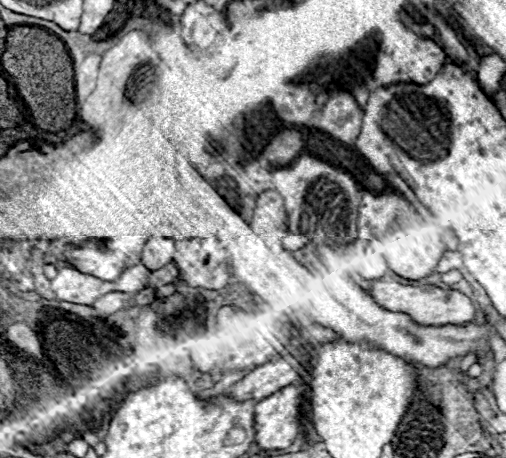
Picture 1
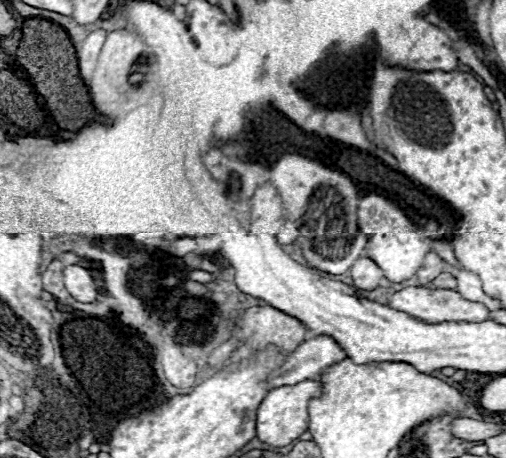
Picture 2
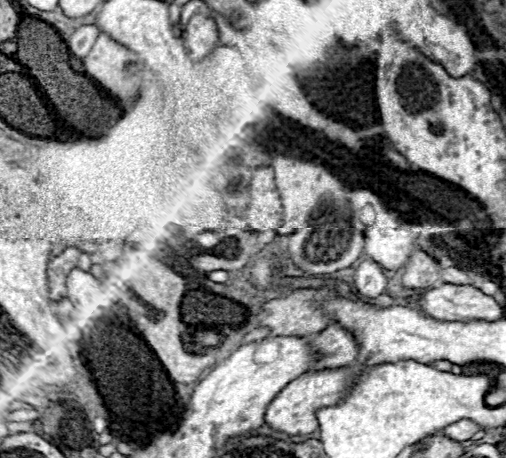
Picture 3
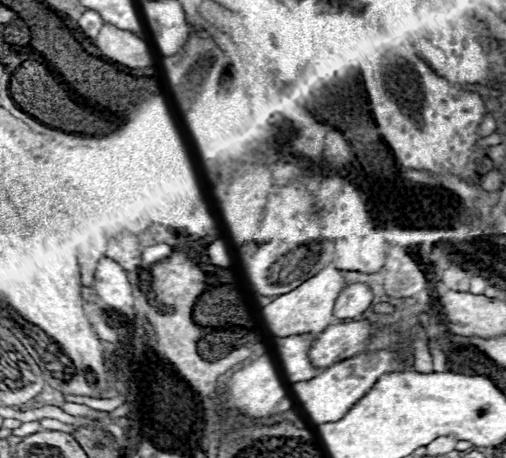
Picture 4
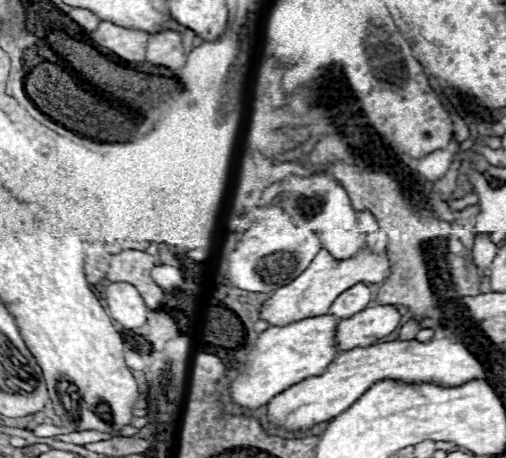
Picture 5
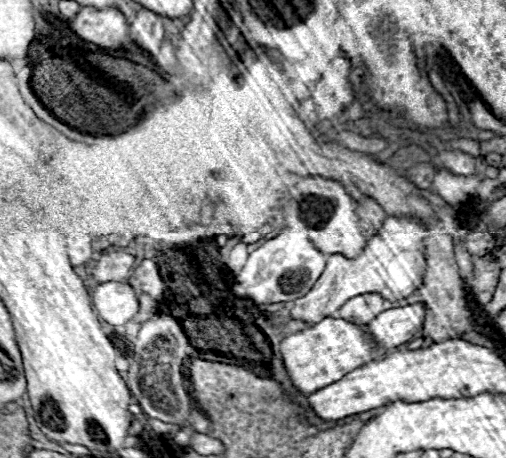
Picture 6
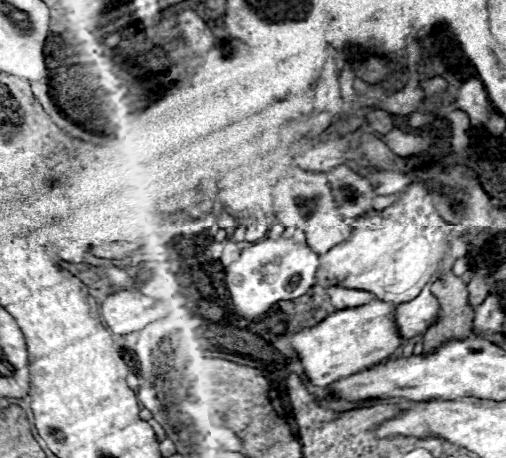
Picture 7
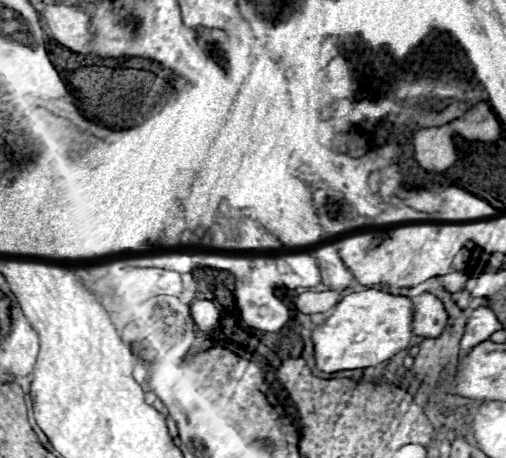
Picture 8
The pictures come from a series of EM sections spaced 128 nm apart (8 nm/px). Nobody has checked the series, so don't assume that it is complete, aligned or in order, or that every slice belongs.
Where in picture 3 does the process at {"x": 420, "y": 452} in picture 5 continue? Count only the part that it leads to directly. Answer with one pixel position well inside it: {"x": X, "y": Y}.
{"x": 463, "y": 431}

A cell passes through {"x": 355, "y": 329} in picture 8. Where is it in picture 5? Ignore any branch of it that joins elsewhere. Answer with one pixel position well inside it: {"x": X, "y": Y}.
{"x": 285, "y": 355}

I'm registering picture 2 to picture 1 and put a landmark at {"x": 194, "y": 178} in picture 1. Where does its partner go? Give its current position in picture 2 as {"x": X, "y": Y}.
{"x": 199, "y": 175}

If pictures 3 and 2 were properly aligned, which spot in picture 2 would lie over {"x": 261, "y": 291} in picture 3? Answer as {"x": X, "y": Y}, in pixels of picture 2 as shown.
{"x": 256, "y": 296}

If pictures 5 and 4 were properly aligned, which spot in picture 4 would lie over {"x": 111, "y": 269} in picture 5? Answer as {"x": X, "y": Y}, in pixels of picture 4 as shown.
{"x": 108, "y": 255}

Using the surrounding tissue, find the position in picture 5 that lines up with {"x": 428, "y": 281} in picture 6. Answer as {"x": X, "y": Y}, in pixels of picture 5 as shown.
{"x": 416, "y": 278}

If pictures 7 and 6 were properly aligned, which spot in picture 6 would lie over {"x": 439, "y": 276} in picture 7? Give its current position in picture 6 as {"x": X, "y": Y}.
{"x": 441, "y": 283}

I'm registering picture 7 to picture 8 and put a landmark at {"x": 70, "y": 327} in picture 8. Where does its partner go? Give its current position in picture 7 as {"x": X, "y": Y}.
{"x": 70, "y": 345}

